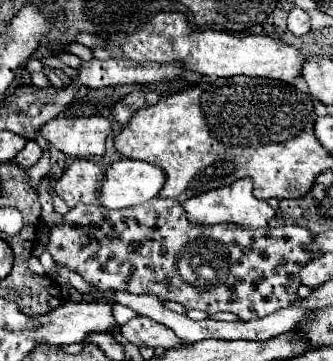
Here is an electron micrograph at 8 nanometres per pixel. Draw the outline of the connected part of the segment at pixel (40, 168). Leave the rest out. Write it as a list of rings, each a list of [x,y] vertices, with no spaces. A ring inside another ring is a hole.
[[[38,135],[38,145],[42,147],[42,157],[38,159],[38,163],[32,167],[32,169],[28,169],[28,175],[30,175],[30,181],[32,181],[32,185],[34,187],[38,187],[38,183],[40,183],[40,179],[44,177],[44,175],[48,175],[50,173],[50,155],[48,155],[48,149],[50,149],[50,145]]]

